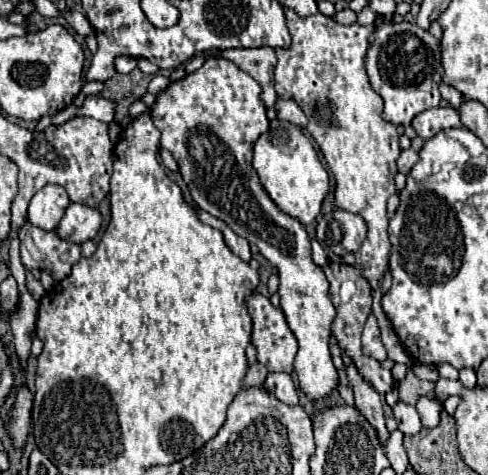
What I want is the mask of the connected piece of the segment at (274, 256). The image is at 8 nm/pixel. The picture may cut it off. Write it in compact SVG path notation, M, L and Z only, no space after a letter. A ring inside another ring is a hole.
M206 59L206 63L198 71L194 71L192 75L186 75L180 81L170 83L162 93L158 93L156 103L152 107L152 121L162 133L160 149L168 149L176 159L182 179L188 185L188 191L196 201L196 205L208 211L210 215L222 219L234 233L246 237L250 243L256 243L260 253L278 269L280 307L284 309L288 327L298 339L298 353L294 359L298 385L312 403L328 397L340 383L338 371L332 363L332 355L328 349L330 325L336 317L336 309L328 295L328 279L322 273L322 269L312 261L310 239L306 235L306 229L302 227L300 221L282 213L274 205L274 201L262 189L258 175L250 163L252 147L256 139L268 129L266 107L260 101L260 85L228 59Z

